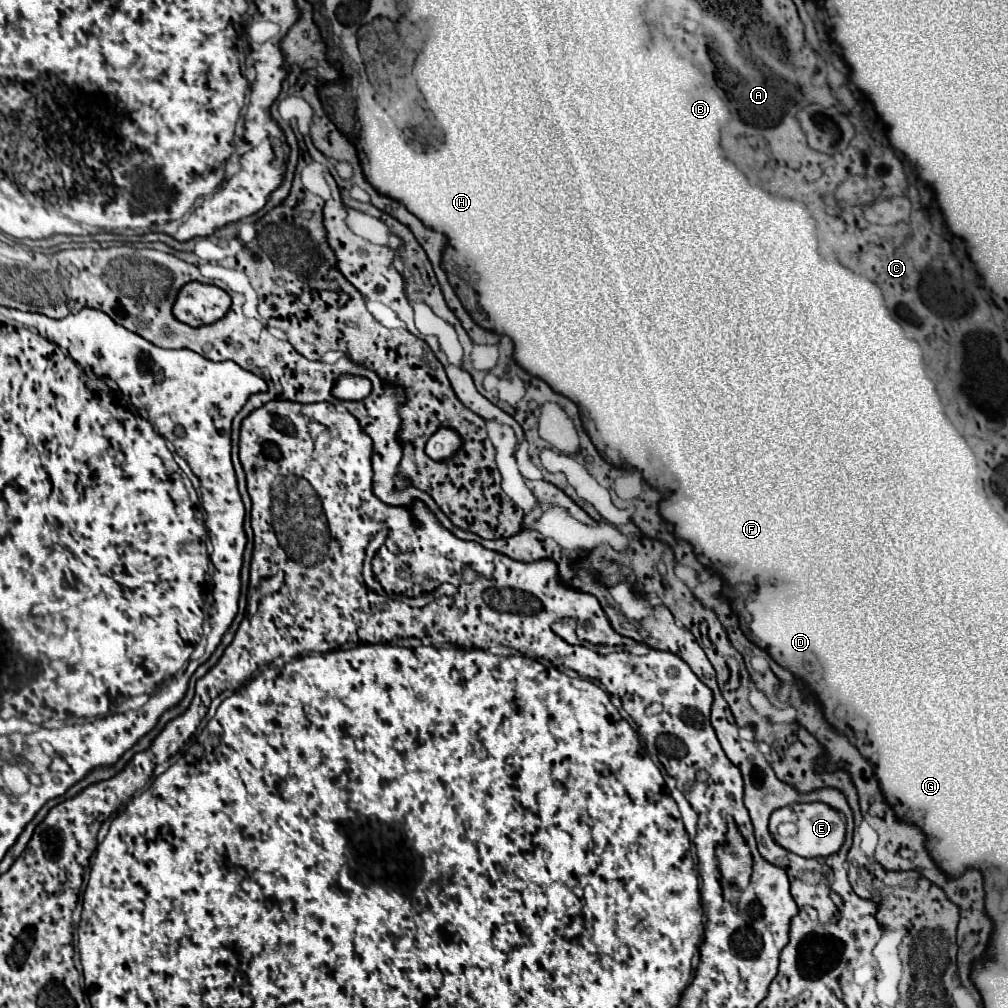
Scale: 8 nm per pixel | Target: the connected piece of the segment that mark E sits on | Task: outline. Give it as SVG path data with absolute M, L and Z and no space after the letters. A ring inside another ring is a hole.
M822 801L792 803L792 805L786 805L778 811L774 811L770 817L770 833L776 839L776 843L800 857L830 857L830 855L838 853L840 847L844 845L844 831L846 831L846 823L842 821L842 815L834 807L830 807ZM782 823L794 823L798 827L798 833L794 837L778 835L778 825L782 825Z

